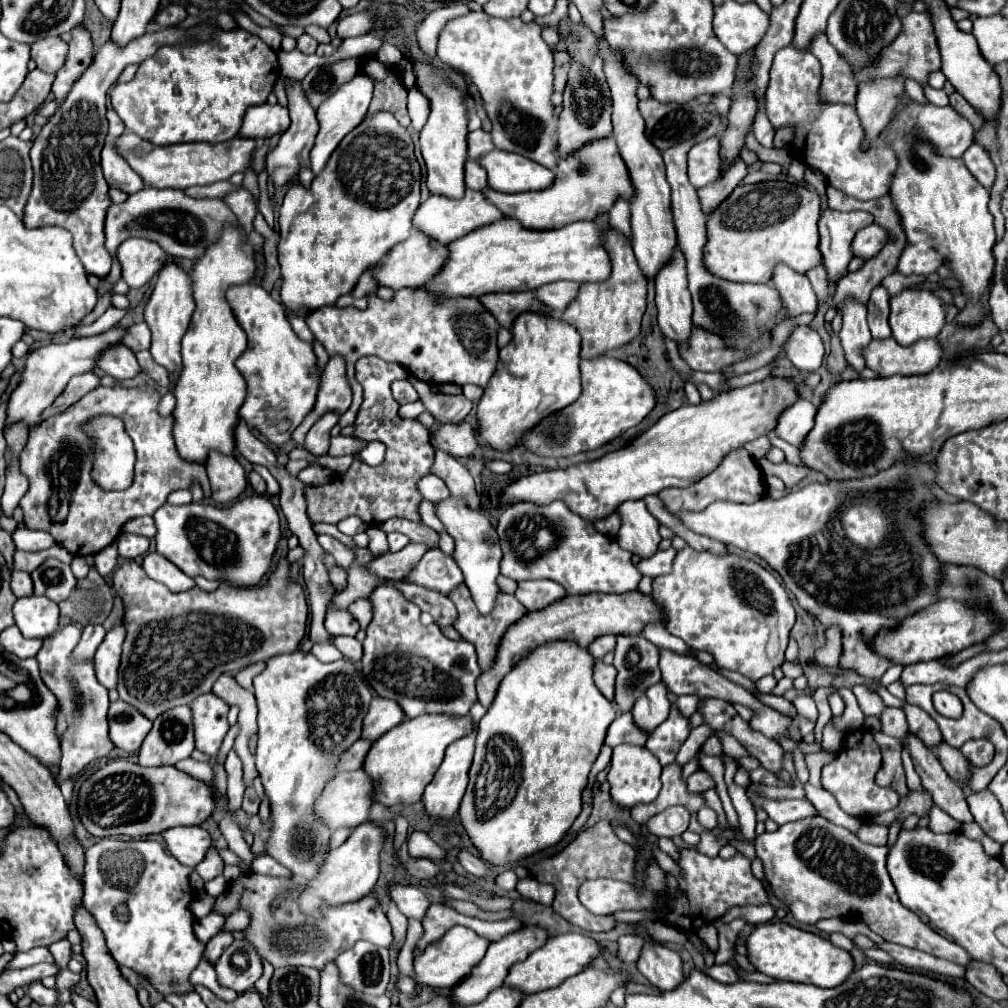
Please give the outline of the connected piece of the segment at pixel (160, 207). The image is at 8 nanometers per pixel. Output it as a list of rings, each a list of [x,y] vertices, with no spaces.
[[[145,187],[133,195],[129,195],[123,203],[111,203],[105,217],[105,247],[113,257],[113,269],[105,281],[111,285],[121,279],[121,267],[115,251],[119,245],[131,237],[143,237],[149,241],[157,241],[171,257],[195,259],[203,255],[207,245],[211,245],[219,233],[223,223],[235,223],[237,217],[221,199],[191,199],[183,191],[175,189],[153,189]]]

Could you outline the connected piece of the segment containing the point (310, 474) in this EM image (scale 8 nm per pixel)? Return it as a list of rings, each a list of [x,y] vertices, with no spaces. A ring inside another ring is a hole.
[[[317,463],[309,465],[307,469],[303,469],[303,471],[297,475],[297,479],[299,479],[303,485],[323,485],[323,483],[331,481],[331,477],[333,477],[333,471],[321,467],[321,465],[317,465]]]

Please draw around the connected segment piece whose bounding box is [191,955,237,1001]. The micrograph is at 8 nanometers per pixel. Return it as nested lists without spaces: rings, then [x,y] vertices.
[[[205,955],[201,957],[199,965],[195,967],[193,977],[191,977],[191,983],[193,983],[193,985],[205,985],[207,989],[211,989],[217,997],[221,997],[221,999],[225,999],[225,1001],[233,1001],[233,999],[237,997],[235,991],[231,991],[229,987],[223,987],[223,985],[217,981],[215,967],[205,959]]]

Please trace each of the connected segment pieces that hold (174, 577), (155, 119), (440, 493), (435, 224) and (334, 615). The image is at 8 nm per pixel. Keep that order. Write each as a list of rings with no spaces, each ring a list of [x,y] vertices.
[[[147,553],[141,565],[145,567],[145,573],[151,579],[163,583],[173,593],[183,593],[195,587],[195,581],[191,577],[187,577],[179,567],[175,567],[169,559],[161,557],[159,553]]]
[[[235,27],[231,31],[217,29],[209,41],[163,45],[153,57],[145,59],[139,65],[133,81],[113,85],[111,105],[123,119],[127,131],[151,141],[153,145],[173,145],[189,141],[221,143],[239,135],[245,111],[267,101],[267,95],[273,91],[277,77],[277,53],[261,37],[241,27]]]
[[[427,475],[425,479],[419,481],[419,493],[427,501],[433,501],[433,503],[439,503],[439,501],[443,501],[443,499],[449,497],[447,485],[439,477],[435,477],[435,475]]]
[[[465,189],[465,195],[461,199],[451,199],[445,195],[431,195],[425,203],[421,203],[413,215],[413,227],[423,231],[427,237],[435,239],[437,243],[451,243],[467,233],[471,233],[477,227],[483,227],[487,223],[493,223],[497,219],[501,219],[501,211],[497,207],[493,207],[483,193],[479,191],[471,191]]]
[[[329,609],[327,617],[325,617],[325,627],[327,627],[331,637],[339,637],[339,635],[355,637],[359,631],[359,623],[345,609],[343,611]]]

